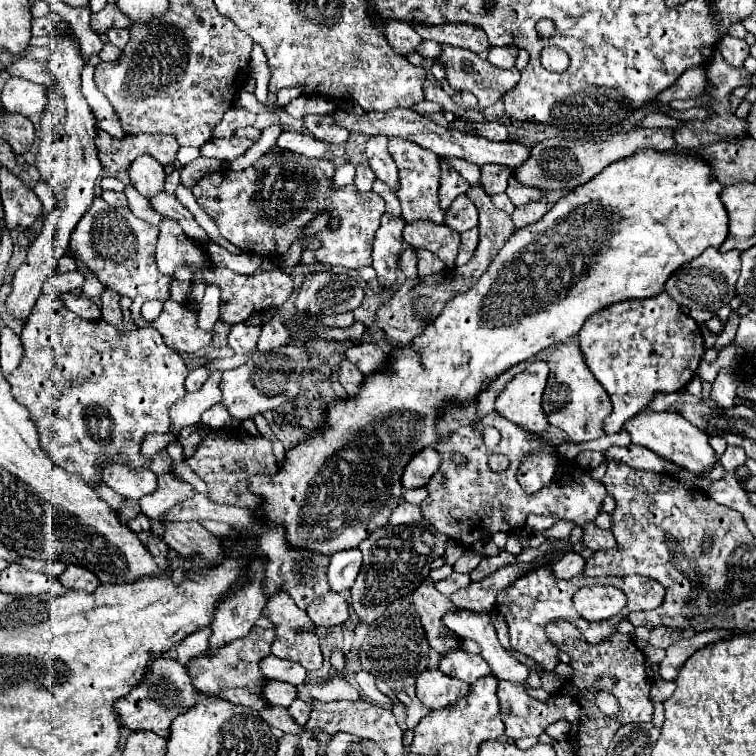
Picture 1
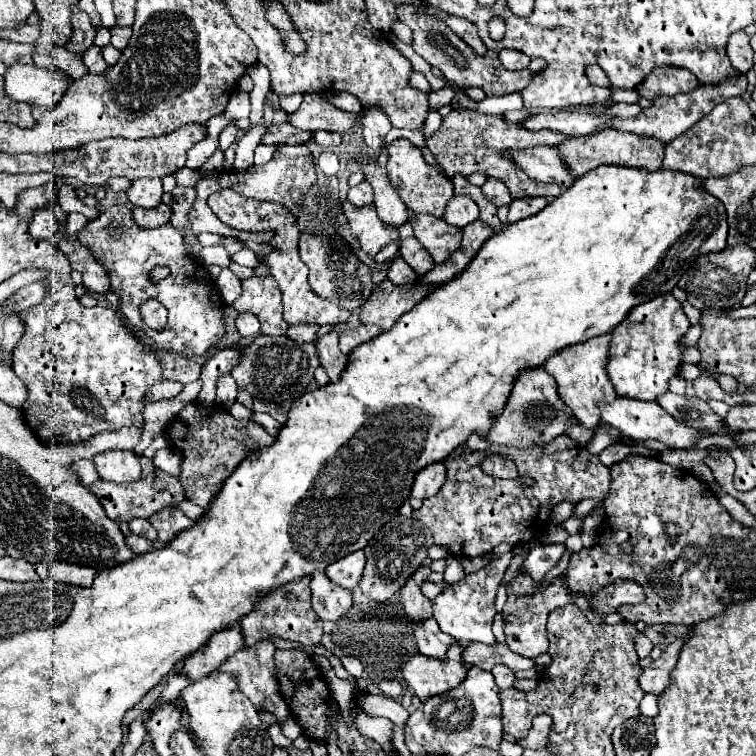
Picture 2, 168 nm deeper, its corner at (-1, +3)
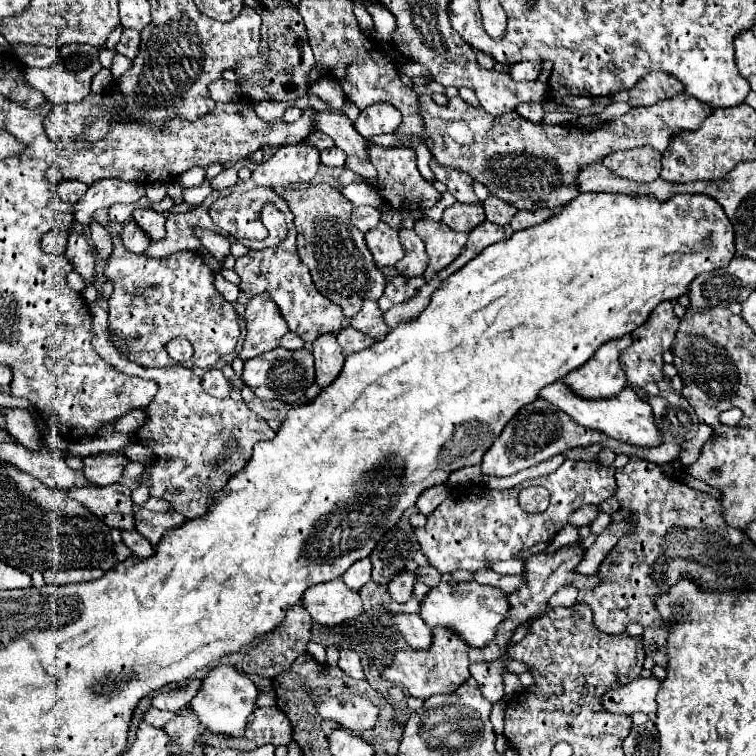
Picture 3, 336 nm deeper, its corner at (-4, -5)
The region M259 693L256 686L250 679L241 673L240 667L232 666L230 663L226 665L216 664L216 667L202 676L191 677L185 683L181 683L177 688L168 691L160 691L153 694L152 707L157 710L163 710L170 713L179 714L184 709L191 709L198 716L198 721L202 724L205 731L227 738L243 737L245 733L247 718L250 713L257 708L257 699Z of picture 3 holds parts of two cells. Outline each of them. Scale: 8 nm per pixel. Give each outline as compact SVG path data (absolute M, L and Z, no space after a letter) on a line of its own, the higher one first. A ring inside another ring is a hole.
M216 664L216 667L202 675L202 684L189 703L189 709L198 716L205 731L227 738L243 737L247 718L257 708L259 693L250 679L241 673L240 667Z
M202 676L191 677L185 683L181 683L177 688L168 691L160 691L153 694L152 707L170 713L179 714L187 709L189 703L196 696L202 684Z

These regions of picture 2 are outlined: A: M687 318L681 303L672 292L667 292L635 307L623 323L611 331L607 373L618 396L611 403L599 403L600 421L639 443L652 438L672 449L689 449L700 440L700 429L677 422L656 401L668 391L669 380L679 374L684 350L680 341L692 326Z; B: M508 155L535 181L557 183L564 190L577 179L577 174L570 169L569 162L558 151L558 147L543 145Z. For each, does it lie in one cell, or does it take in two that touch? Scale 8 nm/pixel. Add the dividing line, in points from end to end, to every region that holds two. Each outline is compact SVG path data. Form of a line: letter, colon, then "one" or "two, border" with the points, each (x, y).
A: two, border (618, 396), (626, 395), (628, 397), (655, 401)
B: one

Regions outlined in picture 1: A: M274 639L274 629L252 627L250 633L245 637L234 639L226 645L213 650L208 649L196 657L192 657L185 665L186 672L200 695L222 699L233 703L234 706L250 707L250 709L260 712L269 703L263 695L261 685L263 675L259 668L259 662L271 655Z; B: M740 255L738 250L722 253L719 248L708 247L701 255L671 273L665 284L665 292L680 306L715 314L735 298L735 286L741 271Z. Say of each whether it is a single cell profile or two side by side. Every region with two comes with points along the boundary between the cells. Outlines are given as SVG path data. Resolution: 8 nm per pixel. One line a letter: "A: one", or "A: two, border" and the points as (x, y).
A: one
B: one

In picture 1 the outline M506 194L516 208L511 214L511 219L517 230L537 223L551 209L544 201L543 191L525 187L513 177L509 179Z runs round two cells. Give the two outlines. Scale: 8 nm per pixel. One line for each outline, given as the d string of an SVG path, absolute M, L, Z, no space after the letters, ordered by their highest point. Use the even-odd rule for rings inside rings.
M513 177L509 179L506 194L515 207L544 199L543 191L532 187L525 187L525 185L517 183L517 181L513 179Z
M544 199L515 208L511 214L511 219L517 230L532 225L532 223L537 223L551 209Z

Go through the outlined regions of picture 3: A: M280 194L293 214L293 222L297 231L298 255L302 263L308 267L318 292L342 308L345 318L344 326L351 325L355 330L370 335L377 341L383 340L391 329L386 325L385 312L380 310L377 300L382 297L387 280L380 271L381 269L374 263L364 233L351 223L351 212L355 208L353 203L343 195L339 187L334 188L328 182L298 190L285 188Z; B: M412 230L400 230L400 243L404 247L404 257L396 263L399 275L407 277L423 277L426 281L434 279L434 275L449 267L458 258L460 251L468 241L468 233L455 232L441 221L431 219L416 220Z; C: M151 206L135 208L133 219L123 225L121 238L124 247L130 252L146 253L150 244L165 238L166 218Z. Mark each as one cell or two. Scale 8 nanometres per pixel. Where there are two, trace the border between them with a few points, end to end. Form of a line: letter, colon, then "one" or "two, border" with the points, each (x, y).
A: two, border (376, 300), (367, 299), (355, 316), (348, 322), (349, 324)
B: two, border (413, 229), (424, 244), (424, 251), (428, 259), (423, 271), (423, 277)
C: two, border (133, 218), (145, 234), (154, 241)

